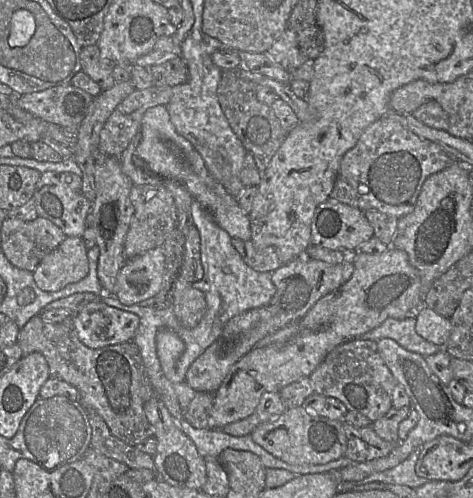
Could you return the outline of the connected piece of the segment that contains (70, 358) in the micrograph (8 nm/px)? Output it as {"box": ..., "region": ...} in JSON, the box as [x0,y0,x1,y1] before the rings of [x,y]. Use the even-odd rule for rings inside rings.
{"box":[17,314,155,446],"region":[[[39,314],[33,316],[20,329],[17,344],[23,356],[33,352],[41,353],[48,363],[51,378],[74,386],[83,407],[94,410],[113,436],[130,446],[136,446],[153,436],[144,405],[155,394],[145,374],[139,349],[132,340],[91,349],[79,340],[73,324],[73,315],[62,322],[50,323],[43,321]]]}

